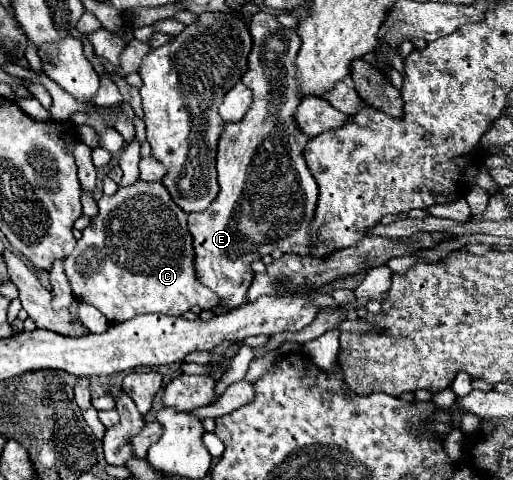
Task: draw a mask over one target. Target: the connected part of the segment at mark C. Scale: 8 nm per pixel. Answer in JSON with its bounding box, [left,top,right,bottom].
[64,180,218,324]

